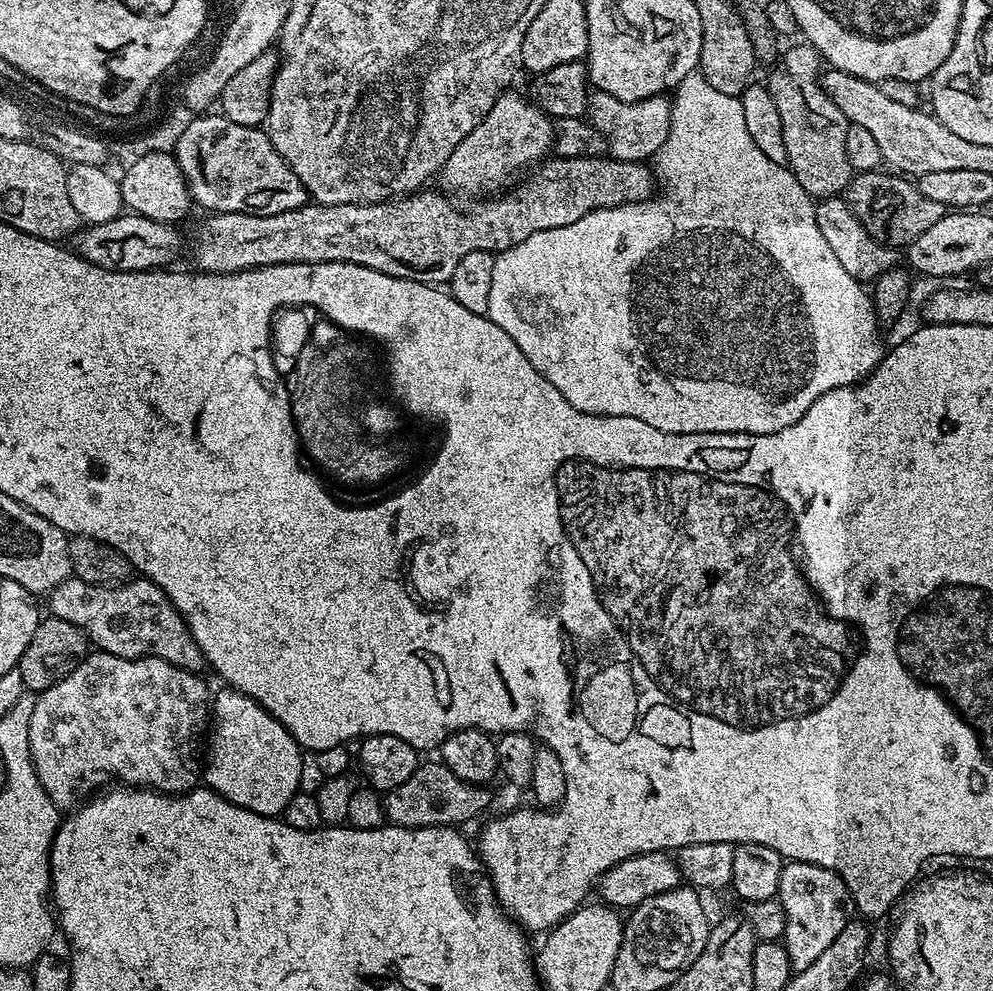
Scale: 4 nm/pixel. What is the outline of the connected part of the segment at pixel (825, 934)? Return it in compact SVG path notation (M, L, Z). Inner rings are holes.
M794 860L785 863L780 879L778 899L782 910L786 912L786 928L782 943L796 972L806 970L838 934L846 927L853 907L852 895L846 882L834 870L826 870L817 864Z

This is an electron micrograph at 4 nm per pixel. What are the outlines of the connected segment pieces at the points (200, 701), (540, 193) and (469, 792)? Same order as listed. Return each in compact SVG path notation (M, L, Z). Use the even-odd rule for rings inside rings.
M96 650L85 656L81 664L74 670L70 670L70 674L66 674L66 678L62 678L45 692L39 693L36 696L34 714L30 716L30 754L34 766L38 770L38 778L46 790L46 794L50 794L50 798L54 801L56 807L61 810L68 810L79 805L89 793L101 787L99 784L107 776L117 776L120 779L117 781L124 786L151 788L153 792L169 794L183 794L191 792L193 788L197 787L202 780L202 733L210 719L210 690L208 692L208 684L203 680L204 678L203 675L182 670L162 658L143 656L137 660L127 660L126 658L118 658L109 652Z
M608 154L548 158L535 170L529 171L515 186L509 187L499 198L489 199L484 202L489 204L484 204L473 212L459 212L448 201L451 199L447 195L439 191L428 192L429 190L417 190L399 198L384 200L381 204L309 202L302 208L273 216L213 212L205 215L205 220L192 232L192 260L196 263L193 265L201 272L244 272L247 268L261 268L271 264L346 262L361 264L370 270L390 274L394 278L444 286L454 274L458 262L462 262L466 254L474 254L474 250L502 253L507 248L518 246L518 242L526 242L526 238L530 238L530 234L538 234L538 230L570 226L570 222L578 222L578 218L586 218L586 214L599 208L613 208L650 200L657 188L658 181L653 169L644 162L613 160Z
M442 762L435 763L421 763L414 770L414 774L410 774L410 778L402 782L402 786L391 788L383 797L384 814L388 824L397 824L400 828L464 826L460 824L482 815L487 810L492 796L485 785L466 782Z

